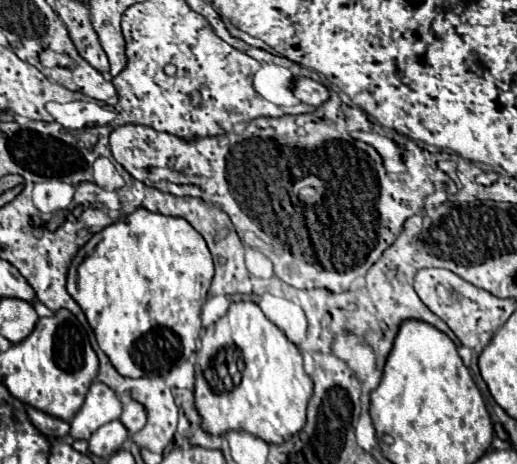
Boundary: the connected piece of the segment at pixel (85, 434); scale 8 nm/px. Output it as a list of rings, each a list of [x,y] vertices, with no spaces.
[[[94,381],[86,393],[84,405],[70,421],[72,439],[88,441],[90,435],[104,423],[116,421],[120,417],[122,403],[116,393],[100,381]]]

